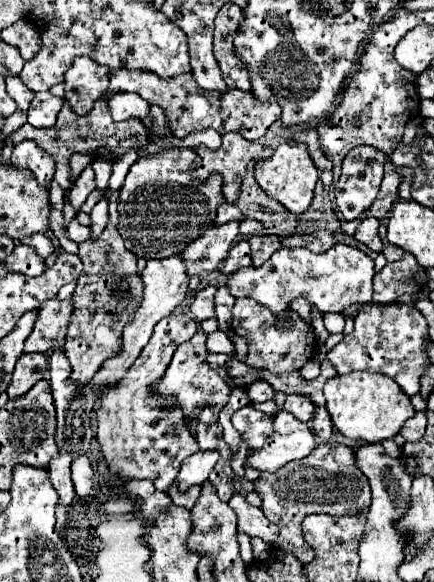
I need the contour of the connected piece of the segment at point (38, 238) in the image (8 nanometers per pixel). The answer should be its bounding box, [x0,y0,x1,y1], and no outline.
[20,233,55,259]

